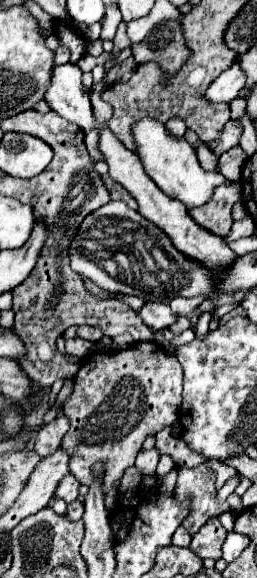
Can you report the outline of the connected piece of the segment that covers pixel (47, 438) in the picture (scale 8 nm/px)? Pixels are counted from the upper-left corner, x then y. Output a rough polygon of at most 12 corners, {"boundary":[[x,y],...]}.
{"boundary":[[59,414],[35,438],[35,452],[53,454],[69,430],[69,418]]}

